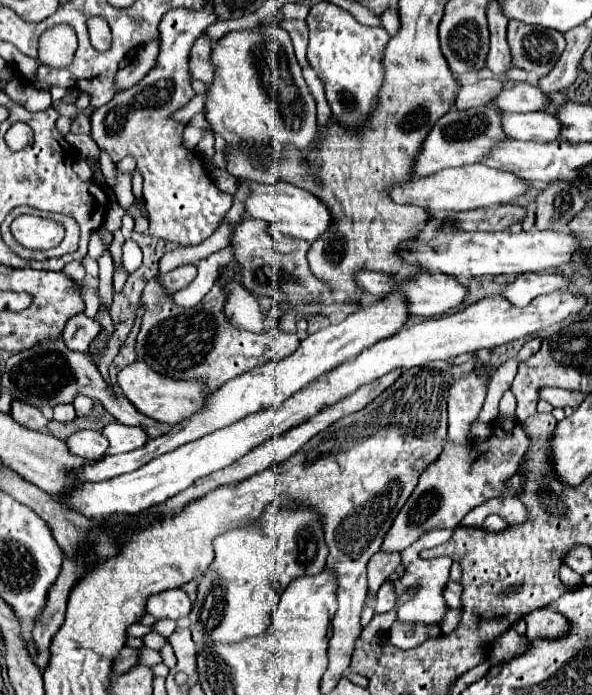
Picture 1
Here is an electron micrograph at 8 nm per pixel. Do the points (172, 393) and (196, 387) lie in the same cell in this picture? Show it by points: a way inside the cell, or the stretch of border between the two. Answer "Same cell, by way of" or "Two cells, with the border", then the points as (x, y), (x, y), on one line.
Same cell, by way of (184, 392)

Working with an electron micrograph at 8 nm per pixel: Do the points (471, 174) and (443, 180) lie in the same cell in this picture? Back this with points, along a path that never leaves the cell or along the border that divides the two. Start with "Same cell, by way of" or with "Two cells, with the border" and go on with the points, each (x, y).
Same cell, by way of (459, 181)

